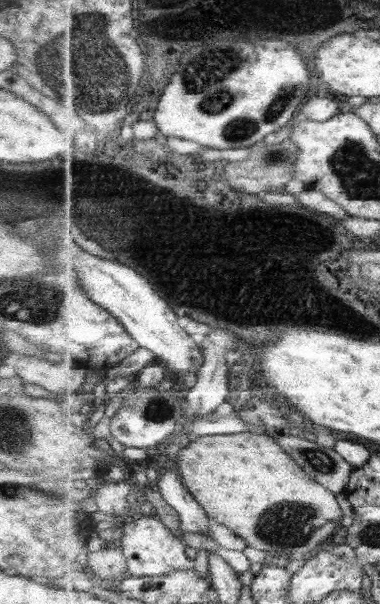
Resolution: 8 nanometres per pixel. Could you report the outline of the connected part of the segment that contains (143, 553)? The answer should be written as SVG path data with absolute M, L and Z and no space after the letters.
M156 516L141 517L139 520L129 520L120 523L122 536L120 545L126 557L127 574L137 578L143 576L162 576L176 571L195 571L199 577L210 579L209 551L191 552L179 536Z

